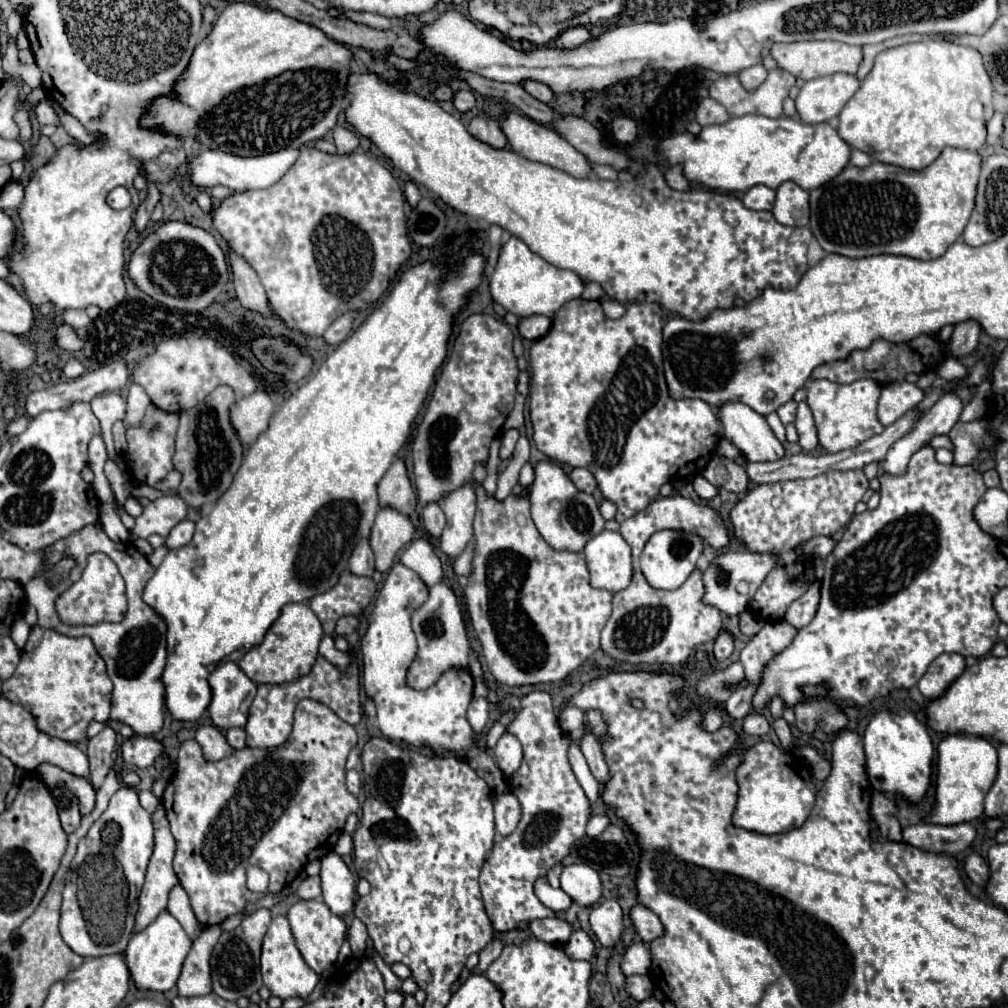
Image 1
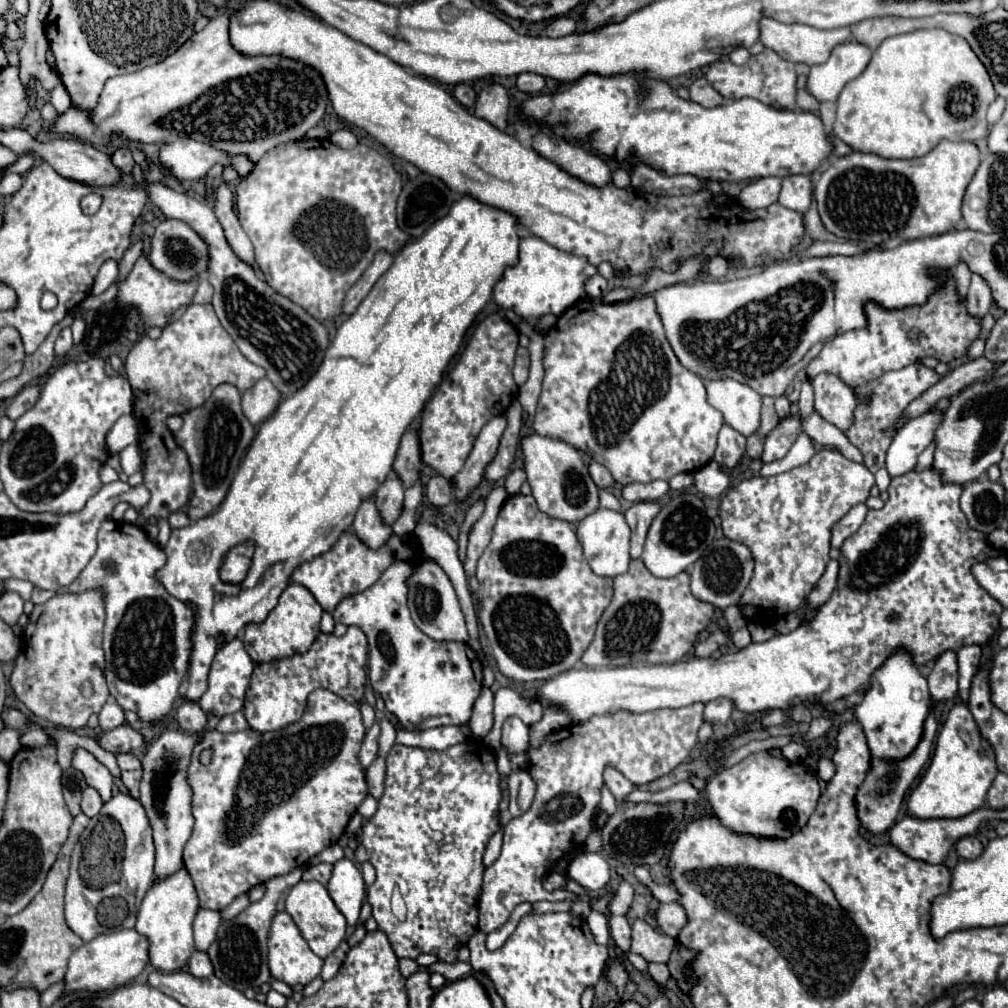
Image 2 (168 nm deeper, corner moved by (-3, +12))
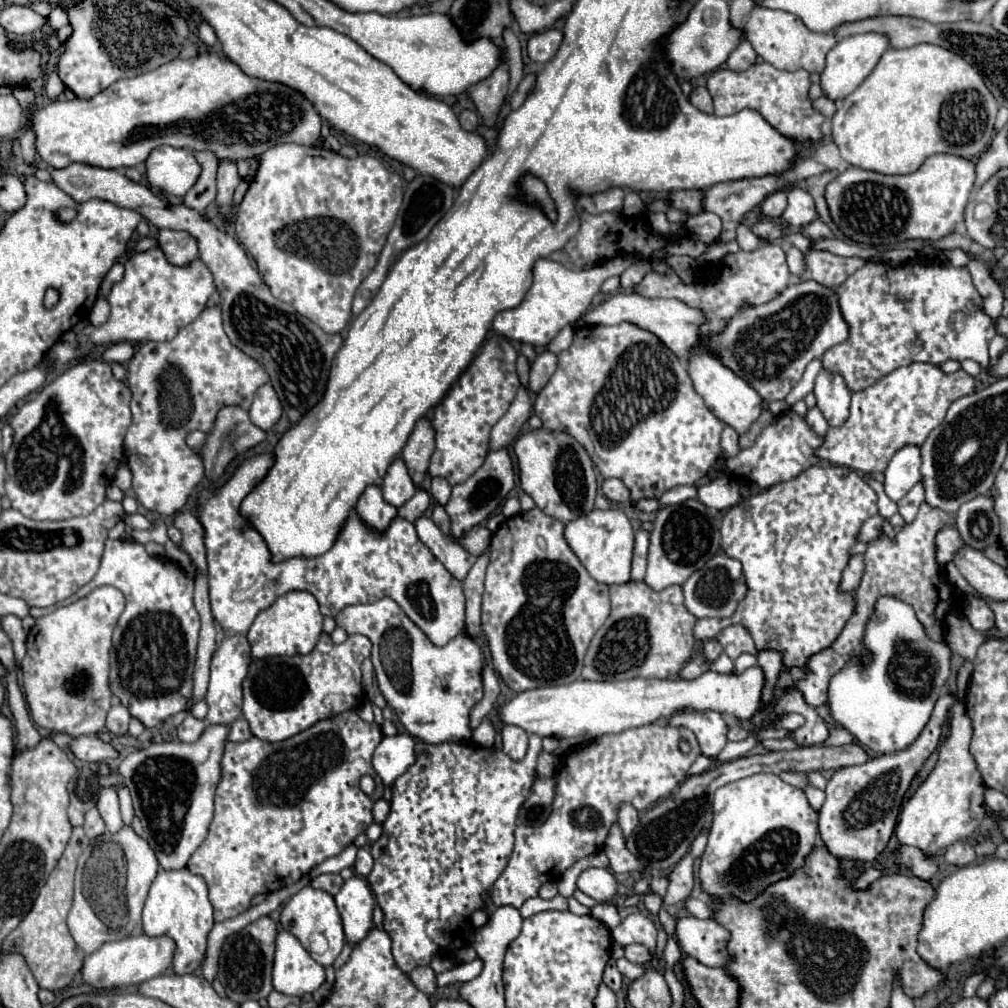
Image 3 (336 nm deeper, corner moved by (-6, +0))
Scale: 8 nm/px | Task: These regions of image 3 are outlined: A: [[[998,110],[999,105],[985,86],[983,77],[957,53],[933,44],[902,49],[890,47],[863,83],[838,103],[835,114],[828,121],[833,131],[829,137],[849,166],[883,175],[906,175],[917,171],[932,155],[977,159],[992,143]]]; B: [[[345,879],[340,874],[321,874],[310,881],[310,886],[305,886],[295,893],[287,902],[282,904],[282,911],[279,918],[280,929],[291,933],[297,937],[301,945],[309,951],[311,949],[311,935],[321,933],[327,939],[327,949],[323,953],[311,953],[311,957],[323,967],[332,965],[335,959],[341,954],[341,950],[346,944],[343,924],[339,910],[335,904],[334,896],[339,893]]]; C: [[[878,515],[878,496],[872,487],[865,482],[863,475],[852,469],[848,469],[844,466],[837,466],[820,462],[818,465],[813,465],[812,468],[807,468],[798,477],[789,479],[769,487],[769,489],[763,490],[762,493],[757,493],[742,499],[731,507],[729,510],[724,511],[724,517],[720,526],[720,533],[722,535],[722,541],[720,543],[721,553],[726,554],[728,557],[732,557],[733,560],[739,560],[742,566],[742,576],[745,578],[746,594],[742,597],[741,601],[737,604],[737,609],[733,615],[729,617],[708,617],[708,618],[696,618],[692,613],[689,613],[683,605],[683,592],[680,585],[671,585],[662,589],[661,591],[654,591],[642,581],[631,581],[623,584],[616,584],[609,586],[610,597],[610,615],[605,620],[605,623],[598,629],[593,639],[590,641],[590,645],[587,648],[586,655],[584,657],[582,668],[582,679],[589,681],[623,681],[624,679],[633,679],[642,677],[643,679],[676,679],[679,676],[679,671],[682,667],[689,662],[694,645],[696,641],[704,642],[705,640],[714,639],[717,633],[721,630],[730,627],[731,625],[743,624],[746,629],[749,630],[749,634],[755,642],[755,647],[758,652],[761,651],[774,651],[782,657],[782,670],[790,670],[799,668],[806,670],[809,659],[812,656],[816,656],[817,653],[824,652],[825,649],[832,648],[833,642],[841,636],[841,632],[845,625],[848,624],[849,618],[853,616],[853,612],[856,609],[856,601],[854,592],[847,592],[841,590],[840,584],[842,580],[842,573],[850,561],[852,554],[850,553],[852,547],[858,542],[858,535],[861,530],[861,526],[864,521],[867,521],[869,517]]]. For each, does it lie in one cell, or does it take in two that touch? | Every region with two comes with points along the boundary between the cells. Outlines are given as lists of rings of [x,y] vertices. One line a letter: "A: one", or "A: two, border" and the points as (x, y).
A: one
B: two, border (310, 886), (321, 888), (333, 896)
C: two, border (697, 618), (692, 627), (692, 635), (697, 640)

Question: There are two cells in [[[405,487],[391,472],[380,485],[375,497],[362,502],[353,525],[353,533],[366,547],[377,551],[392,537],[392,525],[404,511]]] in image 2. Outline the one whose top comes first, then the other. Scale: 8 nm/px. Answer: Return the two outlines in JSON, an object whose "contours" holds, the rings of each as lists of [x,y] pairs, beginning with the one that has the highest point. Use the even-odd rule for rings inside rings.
{"contours":[[[[391,472],[373,497],[382,523],[392,526],[404,511],[405,487],[396,474]]],[[[371,498],[360,505],[351,527],[351,533],[366,547],[377,551],[392,537],[393,530],[391,526],[382,523],[374,499]]]]}

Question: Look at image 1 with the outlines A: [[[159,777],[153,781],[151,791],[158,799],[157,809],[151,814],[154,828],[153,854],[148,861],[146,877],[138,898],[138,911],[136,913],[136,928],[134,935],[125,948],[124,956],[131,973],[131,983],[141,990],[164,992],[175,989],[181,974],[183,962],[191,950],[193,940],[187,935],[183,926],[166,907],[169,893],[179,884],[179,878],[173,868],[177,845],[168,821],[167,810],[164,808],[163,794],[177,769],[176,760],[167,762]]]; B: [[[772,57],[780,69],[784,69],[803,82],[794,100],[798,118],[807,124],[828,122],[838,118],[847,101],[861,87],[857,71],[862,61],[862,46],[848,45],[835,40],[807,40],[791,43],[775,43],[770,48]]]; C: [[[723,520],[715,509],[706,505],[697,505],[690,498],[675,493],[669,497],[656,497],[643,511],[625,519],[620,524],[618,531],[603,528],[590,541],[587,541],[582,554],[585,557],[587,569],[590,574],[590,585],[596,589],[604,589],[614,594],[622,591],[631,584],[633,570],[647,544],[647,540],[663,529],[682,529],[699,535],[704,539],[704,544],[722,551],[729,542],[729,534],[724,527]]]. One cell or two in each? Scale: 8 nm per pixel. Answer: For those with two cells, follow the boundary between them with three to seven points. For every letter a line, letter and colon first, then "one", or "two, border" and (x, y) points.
A: two, border (165, 907), (152, 921), (141, 930), (135, 932)
B: two, border (855, 74), (851, 72), (834, 72), (825, 76), (816, 76), (803, 82)
C: two, border (618, 531), (630, 547), (631, 559), (635, 564)

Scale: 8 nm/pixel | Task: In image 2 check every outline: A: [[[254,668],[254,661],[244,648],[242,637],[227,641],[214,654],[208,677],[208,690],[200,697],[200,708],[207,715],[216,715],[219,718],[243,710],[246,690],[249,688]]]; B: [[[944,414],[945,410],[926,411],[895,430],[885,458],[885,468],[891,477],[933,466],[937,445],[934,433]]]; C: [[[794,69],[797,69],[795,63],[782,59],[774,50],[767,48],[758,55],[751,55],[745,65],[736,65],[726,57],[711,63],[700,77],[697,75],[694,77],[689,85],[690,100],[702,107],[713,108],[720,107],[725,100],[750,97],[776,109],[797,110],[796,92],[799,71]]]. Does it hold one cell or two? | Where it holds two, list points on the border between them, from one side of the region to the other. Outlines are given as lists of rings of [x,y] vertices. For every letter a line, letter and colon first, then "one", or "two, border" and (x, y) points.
A: one
B: two, border (934, 440), (917, 457), (916, 468)
C: two, border (702, 74), (721, 94), (724, 100)

